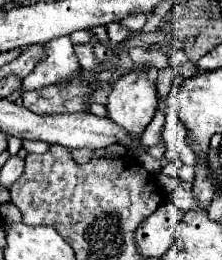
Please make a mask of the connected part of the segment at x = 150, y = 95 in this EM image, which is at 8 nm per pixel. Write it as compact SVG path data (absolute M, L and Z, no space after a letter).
M131 71L113 83L107 101L107 117L121 125L135 141L155 117L157 91L145 71Z

